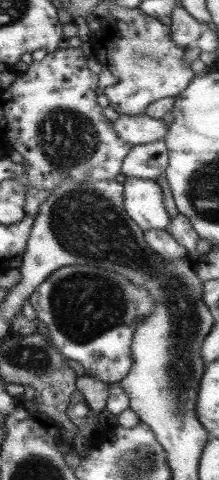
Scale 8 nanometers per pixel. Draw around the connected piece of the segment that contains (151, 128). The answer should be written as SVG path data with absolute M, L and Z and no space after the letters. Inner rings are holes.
M121 115L111 120L111 130L117 138L131 146L162 139L167 134L167 124L160 119L142 115Z

